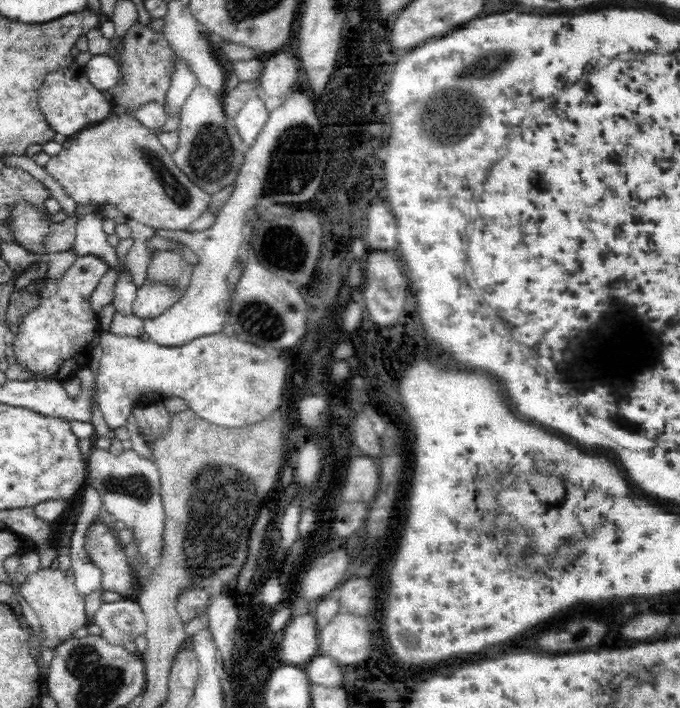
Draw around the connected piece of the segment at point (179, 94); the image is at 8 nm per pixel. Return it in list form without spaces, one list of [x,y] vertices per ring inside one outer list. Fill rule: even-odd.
[[[177,55],[176,60],[174,60],[174,67],[176,70],[170,78],[170,88],[166,92],[166,100],[163,103],[166,115],[180,114],[185,98],[188,98],[189,92],[199,84],[197,78],[185,66],[184,60],[181,60]]]

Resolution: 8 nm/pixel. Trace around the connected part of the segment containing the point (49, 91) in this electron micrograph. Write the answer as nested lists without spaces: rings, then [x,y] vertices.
[[[73,62],[69,67],[48,73],[36,95],[38,97],[37,103],[51,129],[55,133],[64,134],[66,137],[71,137],[72,134],[76,134],[76,131],[85,126],[101,121],[114,108],[114,103],[106,101],[100,89],[92,87],[85,69],[76,62]]]

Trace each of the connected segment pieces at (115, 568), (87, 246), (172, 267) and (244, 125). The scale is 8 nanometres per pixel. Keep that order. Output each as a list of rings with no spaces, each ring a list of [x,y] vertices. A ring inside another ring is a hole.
[[[96,522],[86,532],[86,549],[92,563],[102,571],[102,589],[134,599],[140,591],[136,590],[136,576],[133,569],[128,567],[124,548],[105,524]]]
[[[90,214],[84,217],[78,217],[76,223],[75,243],[71,247],[75,256],[96,256],[103,260],[109,268],[120,270],[120,260],[113,247],[106,238],[108,235],[101,229],[100,214]]]
[[[170,250],[155,251],[151,254],[146,273],[148,279],[167,282],[168,285],[184,288],[189,282],[190,264],[178,253]]]
[[[263,96],[249,98],[232,119],[246,148],[256,140],[269,116],[264,100]]]

